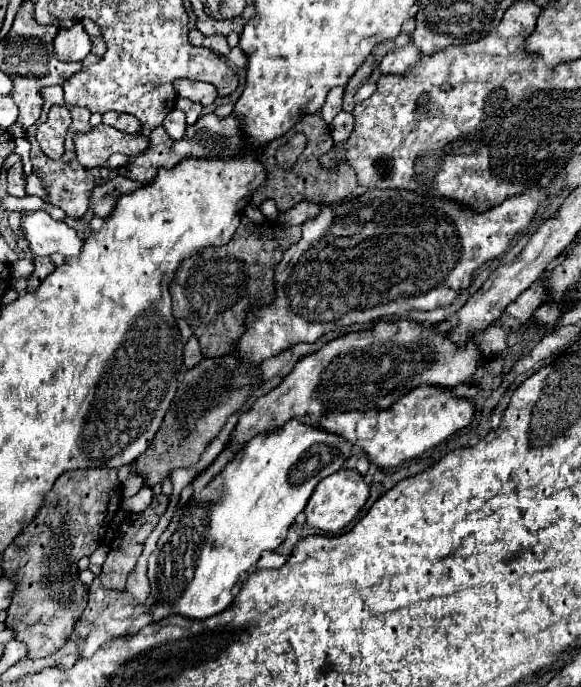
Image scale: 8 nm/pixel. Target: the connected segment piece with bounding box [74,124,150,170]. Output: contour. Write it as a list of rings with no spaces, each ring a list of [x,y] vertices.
[[[106,124],[94,126],[86,134],[78,134],[74,138],[74,142],[76,142],[78,162],[86,170],[106,166],[106,160],[116,152],[126,154],[126,156],[140,154],[150,144],[144,136],[132,136],[132,134],[120,132],[112,126],[106,126]]]

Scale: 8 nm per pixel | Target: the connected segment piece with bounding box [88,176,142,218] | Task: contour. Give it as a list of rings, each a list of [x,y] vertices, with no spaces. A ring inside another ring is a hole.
[[[116,176],[116,178],[112,178],[112,180],[104,182],[104,184],[96,184],[96,188],[90,194],[88,210],[92,210],[100,218],[108,218],[110,210],[116,204],[116,198],[122,196],[122,194],[134,192],[138,186],[142,186],[142,184],[136,184],[136,182],[132,182],[132,180],[124,178],[124,176]]]

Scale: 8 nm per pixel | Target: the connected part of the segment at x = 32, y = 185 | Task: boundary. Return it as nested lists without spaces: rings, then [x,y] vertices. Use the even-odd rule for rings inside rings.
[[[32,172],[26,178],[26,193],[28,195],[38,196],[44,202],[48,202],[48,192],[46,192],[46,188],[44,188],[44,184],[42,184],[42,180],[40,180],[40,176],[36,172]]]

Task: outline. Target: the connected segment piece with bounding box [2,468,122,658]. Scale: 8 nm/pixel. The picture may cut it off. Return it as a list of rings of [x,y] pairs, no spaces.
[[[90,468],[90,470],[70,470],[64,472],[44,496],[44,504],[36,518],[16,536],[16,540],[2,554],[2,568],[6,578],[16,584],[12,594],[12,604],[8,608],[6,626],[16,630],[16,640],[28,644],[28,658],[46,658],[60,650],[70,638],[74,624],[78,622],[86,602],[88,588],[78,580],[76,562],[82,556],[90,556],[104,538],[106,524],[112,522],[122,502],[122,486],[112,468]]]

